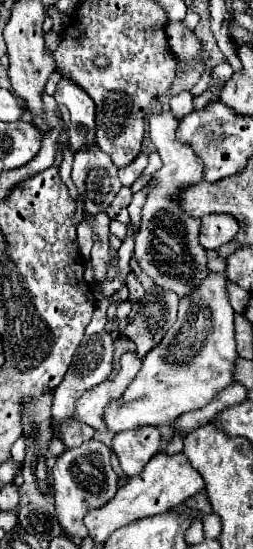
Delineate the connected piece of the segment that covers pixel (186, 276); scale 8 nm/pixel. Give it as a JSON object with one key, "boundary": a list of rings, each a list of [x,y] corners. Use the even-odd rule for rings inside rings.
{"boundary":[[[159,111],[149,115],[149,135],[153,145],[157,147],[157,153],[161,155],[163,167],[155,173],[153,183],[155,187],[147,195],[147,203],[143,207],[141,215],[141,229],[135,237],[135,255],[139,257],[141,269],[157,283],[163,285],[163,289],[175,291],[179,297],[185,297],[207,277],[207,257],[205,249],[199,245],[199,219],[187,217],[177,201],[175,195],[181,185],[201,183],[203,181],[203,161],[189,149],[187,143],[179,141],[177,129],[179,129],[179,117],[173,115],[173,111]]]}

